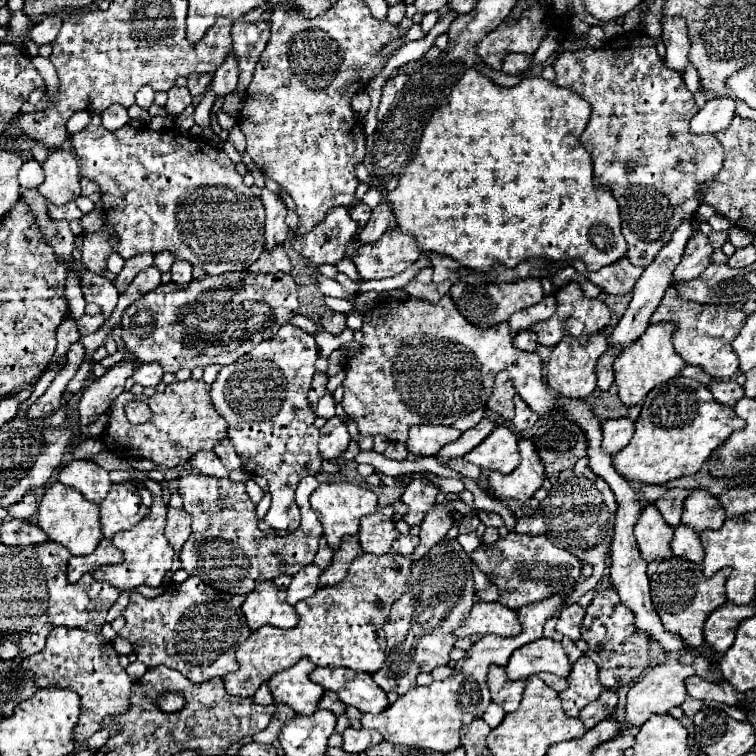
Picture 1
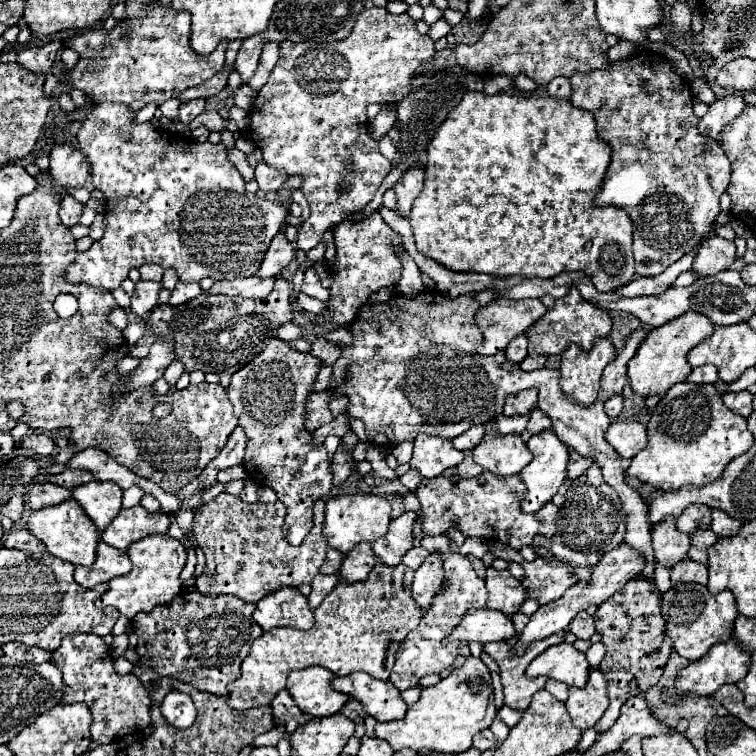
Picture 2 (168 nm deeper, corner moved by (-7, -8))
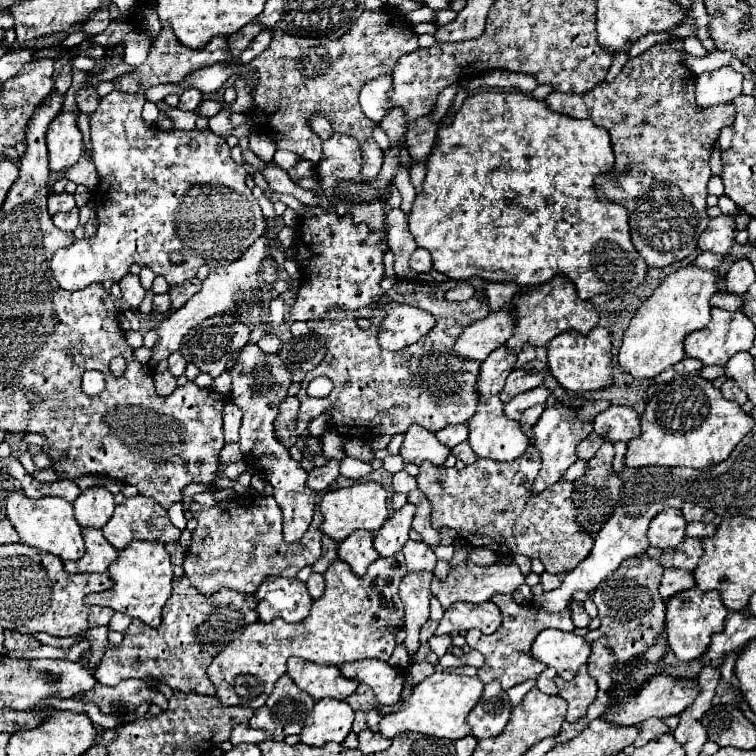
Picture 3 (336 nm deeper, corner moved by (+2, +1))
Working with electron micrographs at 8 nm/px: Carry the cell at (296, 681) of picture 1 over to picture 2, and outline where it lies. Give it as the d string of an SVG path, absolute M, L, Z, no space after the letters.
M307 666L289 674L287 690L305 714L331 716L349 700L347 694L331 688L333 678L335 676L323 666Z

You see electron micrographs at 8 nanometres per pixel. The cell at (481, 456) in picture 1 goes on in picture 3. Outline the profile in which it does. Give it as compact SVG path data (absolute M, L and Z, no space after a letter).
M500 345L498 349L494 349L488 355L488 359L480 367L480 377L478 377L480 403L478 403L474 417L468 421L468 427L470 427L468 443L478 457L486 457L492 461L514 461L520 455L524 455L524 451L530 445L530 439L522 433L520 425L516 421L510 421L508 417L504 417L504 409L502 409L502 401L500 401L500 391L504 387L508 373L514 369L514 363L516 363L516 355L510 353L506 349L506 345Z

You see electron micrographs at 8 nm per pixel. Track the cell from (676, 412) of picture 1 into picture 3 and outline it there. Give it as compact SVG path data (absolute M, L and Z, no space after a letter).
M700 375L676 377L666 383L646 405L640 419L642 433L628 443L624 463L626 467L692 467L706 469L722 463L738 441L752 429L754 419L740 409L738 403L726 401L720 389L712 387Z

